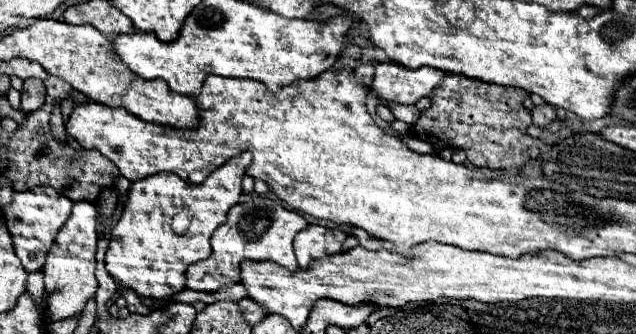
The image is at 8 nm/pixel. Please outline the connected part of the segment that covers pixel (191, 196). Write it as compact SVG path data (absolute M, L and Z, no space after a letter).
M250 153L232 157L220 169L210 173L202 185L186 185L174 173L158 173L144 181L132 183L134 189L130 187L130 191L128 191L128 201L124 205L120 221L112 229L110 245L106 251L106 271L118 283L118 293L120 293L120 289L130 289L144 301L144 305L152 307L154 303L158 303L160 309L164 309L168 303L172 303L176 293L186 289L188 265L192 265L192 263L208 257L208 253L212 253L210 251L212 233L226 221L228 211L240 201L242 177L244 177L244 171L246 171L250 159L252 159Z

